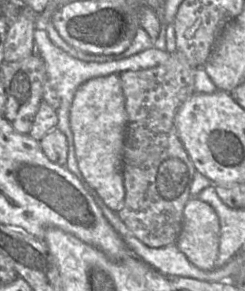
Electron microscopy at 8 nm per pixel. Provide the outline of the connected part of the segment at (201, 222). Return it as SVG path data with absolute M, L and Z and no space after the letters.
M191 197L185 204L181 231L175 242L178 249L197 268L216 269L220 224L212 206Z

